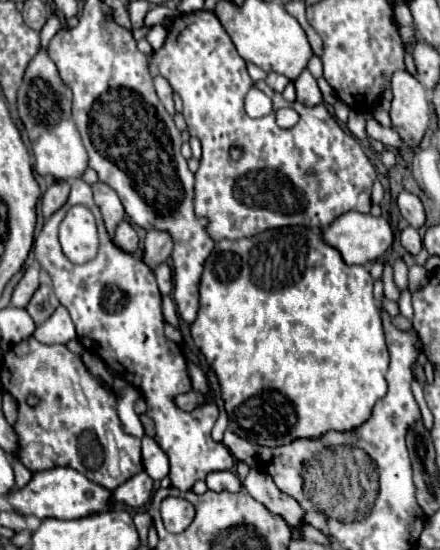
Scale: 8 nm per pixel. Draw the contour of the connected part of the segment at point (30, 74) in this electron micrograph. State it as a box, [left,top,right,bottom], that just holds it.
[17,16,87,180]

